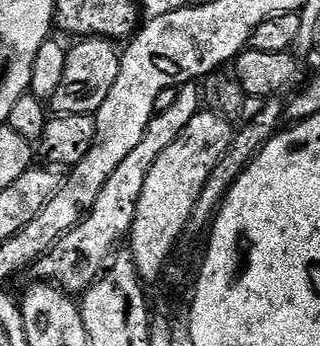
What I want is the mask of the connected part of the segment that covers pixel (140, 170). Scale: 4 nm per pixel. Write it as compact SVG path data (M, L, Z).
M188 84L178 89L177 100L165 112L156 114L151 119L133 152L129 152L129 156L125 156L125 161L115 169L113 176L109 176L105 188L101 188L101 196L97 196L97 204L93 204L85 220L81 220L77 228L61 236L61 240L57 240L57 244L53 244L53 248L45 252L45 256L37 259L33 267L33 274L39 277L36 279L54 284L72 296L79 296L107 269L120 245L118 242L122 238L124 241L131 233L135 205L137 200L141 200L141 188L145 188L145 176L149 168L153 168L157 156L161 156L161 152L165 152L165 148L169 148L169 144L173 144L173 140L177 140L181 132L185 132L189 120L201 113L200 87Z

